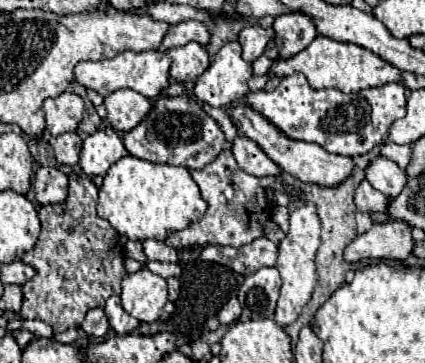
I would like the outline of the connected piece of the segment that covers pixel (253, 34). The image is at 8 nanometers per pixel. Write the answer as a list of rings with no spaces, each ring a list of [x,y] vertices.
[[[262,26],[242,28],[240,38],[238,38],[238,42],[242,44],[242,58],[246,58],[248,62],[256,60],[258,56],[264,54],[264,48],[272,38],[274,38],[272,28],[262,28]]]

